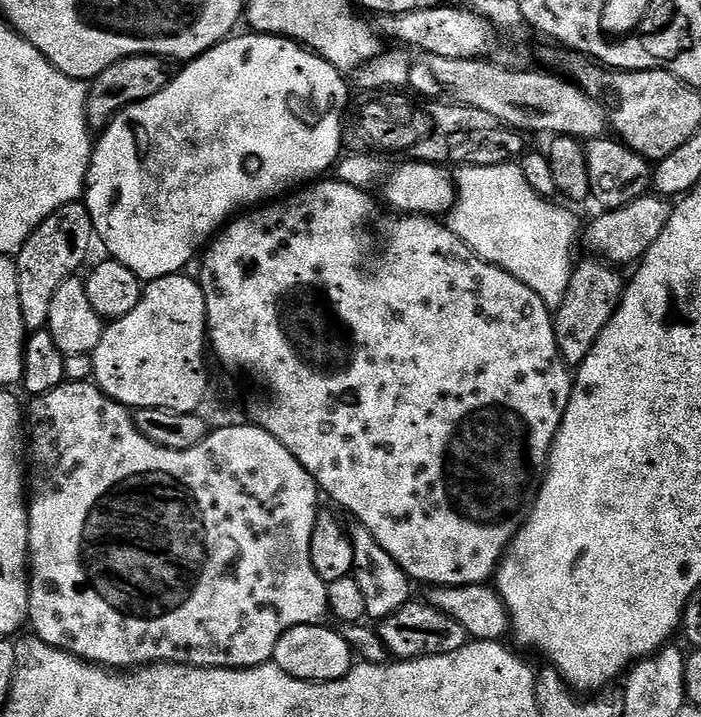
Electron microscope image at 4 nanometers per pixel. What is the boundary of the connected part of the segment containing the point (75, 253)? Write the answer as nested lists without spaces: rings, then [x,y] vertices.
[[[83,202],[67,204],[59,208],[46,222],[42,222],[36,227],[36,232],[30,234],[30,238],[22,246],[22,250],[17,252],[14,259],[18,270],[18,298],[22,302],[22,322],[29,333],[42,332],[48,327],[50,318],[50,302],[54,302],[54,294],[62,282],[73,279],[74,274],[84,263],[87,265],[88,251],[94,244],[94,233],[92,231],[92,219],[88,213],[88,206]]]

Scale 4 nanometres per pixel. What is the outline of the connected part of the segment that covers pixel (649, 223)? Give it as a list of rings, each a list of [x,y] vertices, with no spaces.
[[[649,194],[621,208],[601,211],[599,213],[601,216],[589,228],[588,225],[586,228],[586,236],[588,232],[588,248],[592,251],[589,253],[607,260],[613,266],[625,266],[624,264],[632,263],[632,265],[635,265],[643,260],[650,250],[650,246],[654,246],[654,242],[658,242],[658,234],[662,234],[662,230],[666,230],[666,222],[670,222],[672,209],[673,205],[665,197]]]

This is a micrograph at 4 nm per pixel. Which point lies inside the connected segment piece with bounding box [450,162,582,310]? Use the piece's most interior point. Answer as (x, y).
(497, 213)

